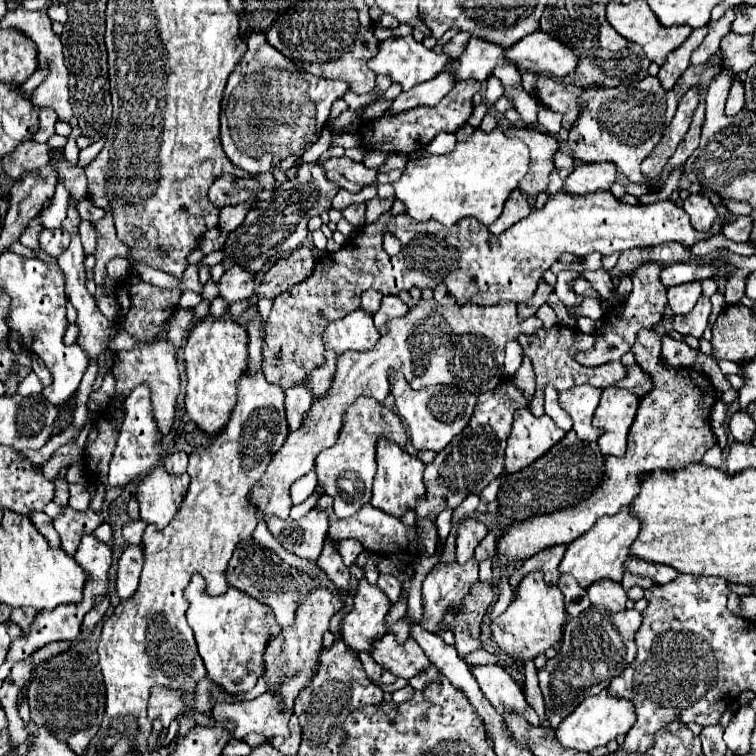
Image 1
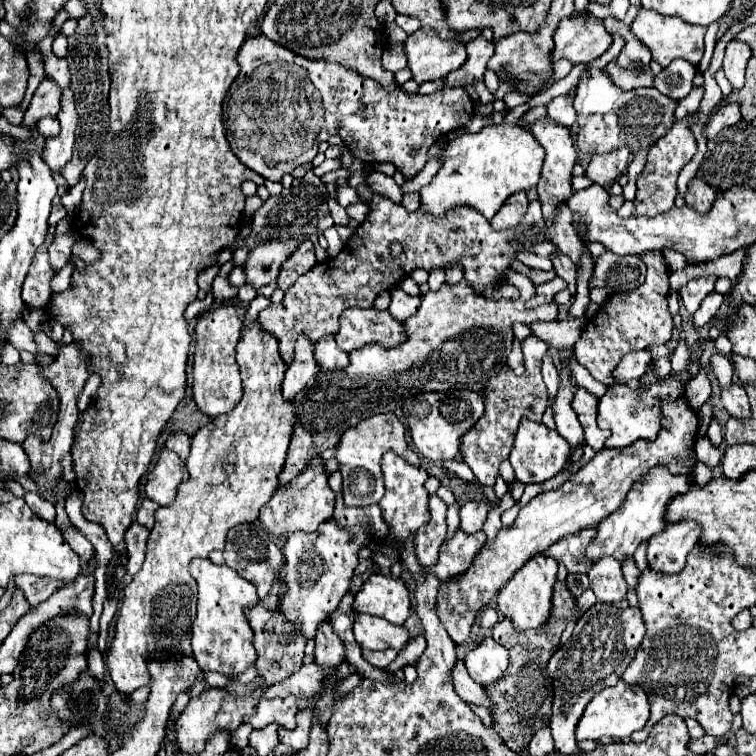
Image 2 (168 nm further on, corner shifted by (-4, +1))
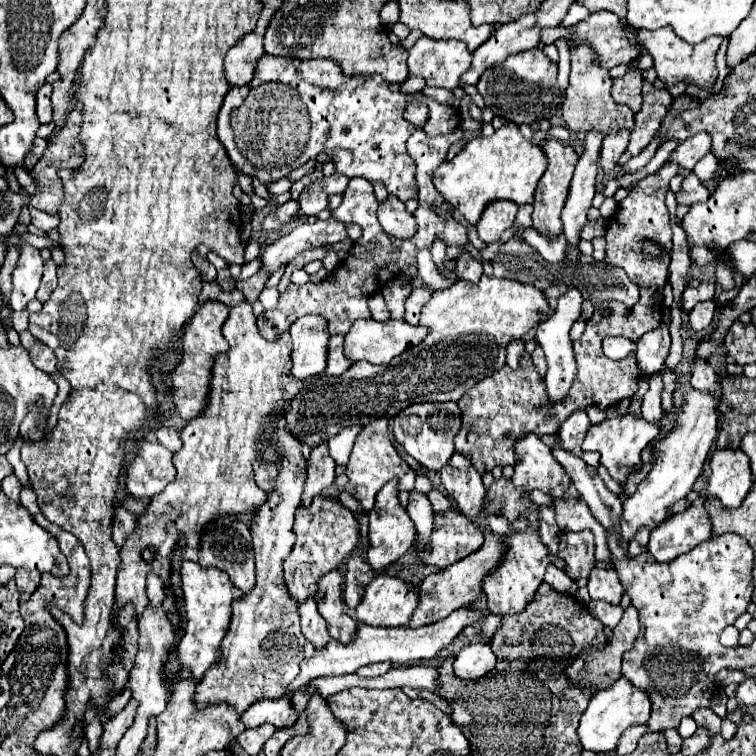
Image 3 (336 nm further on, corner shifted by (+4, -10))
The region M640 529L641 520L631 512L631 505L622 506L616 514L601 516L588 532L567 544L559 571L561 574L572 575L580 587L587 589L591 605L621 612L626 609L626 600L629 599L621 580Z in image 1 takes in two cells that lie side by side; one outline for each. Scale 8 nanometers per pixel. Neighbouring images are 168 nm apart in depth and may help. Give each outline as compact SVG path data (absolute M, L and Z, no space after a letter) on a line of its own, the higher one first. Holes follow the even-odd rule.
M624 505L613 515L604 515L596 520L588 532L567 544L566 553L560 562L561 574L570 574L580 587L587 589L592 582L608 578L621 582L626 571L632 544L638 538L641 520L631 512L631 505Z
M608 578L592 582L587 588L587 594L591 605L603 607L611 612L621 612L626 609L626 600L629 599L621 582Z

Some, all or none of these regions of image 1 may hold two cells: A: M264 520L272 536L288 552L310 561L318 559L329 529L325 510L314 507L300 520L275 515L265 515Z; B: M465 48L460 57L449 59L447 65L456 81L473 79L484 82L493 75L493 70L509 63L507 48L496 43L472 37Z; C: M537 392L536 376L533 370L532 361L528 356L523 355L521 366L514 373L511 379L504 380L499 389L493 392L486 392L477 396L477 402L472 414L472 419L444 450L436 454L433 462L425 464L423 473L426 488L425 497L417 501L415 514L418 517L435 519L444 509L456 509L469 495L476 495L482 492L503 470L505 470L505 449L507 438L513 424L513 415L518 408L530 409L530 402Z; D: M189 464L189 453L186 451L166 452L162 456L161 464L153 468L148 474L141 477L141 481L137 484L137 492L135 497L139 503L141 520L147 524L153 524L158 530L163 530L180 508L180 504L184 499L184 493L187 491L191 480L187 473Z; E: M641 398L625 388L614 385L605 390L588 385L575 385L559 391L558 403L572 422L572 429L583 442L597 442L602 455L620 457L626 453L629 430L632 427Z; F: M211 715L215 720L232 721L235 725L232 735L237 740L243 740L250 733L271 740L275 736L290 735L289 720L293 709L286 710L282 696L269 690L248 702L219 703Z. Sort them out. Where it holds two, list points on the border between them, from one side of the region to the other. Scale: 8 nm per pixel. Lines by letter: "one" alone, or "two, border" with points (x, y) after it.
A: one
B: one
C: two, border (511, 379), (510, 381), (523, 395), (525, 406)
D: two, border (161, 462), (170, 473), (186, 473)
E: two, border (603, 391), (600, 394), (592, 416), (592, 424), (602, 431), (597, 441)
F: one

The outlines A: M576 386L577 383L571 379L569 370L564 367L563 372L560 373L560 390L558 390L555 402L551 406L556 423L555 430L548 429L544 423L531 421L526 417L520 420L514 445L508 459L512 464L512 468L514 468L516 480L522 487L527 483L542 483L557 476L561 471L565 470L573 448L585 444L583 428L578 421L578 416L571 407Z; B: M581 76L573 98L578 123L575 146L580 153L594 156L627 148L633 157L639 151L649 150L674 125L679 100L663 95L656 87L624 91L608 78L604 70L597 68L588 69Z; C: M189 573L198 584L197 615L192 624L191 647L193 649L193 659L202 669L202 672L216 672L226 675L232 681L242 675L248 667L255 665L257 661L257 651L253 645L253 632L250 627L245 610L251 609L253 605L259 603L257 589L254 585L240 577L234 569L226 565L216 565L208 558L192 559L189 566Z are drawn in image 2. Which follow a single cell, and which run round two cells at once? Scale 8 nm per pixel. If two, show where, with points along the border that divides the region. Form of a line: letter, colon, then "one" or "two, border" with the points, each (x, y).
A: two, border (554, 430), (564, 439), (573, 447)
B: one
C: one

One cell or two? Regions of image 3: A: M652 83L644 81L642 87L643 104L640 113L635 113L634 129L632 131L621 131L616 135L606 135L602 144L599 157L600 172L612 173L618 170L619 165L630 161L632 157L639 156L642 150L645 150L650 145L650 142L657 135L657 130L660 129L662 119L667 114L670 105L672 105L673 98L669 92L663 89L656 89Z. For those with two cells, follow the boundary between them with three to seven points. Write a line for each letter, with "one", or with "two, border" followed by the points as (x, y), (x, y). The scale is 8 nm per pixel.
A: two, border (630, 132), (627, 146), (618, 158), (619, 164)

